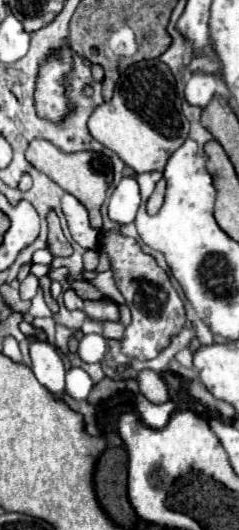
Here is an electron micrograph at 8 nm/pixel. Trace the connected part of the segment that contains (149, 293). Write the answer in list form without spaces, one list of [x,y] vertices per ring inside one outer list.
[[[108,233],[102,237],[102,247],[110,257],[110,267],[116,277],[116,285],[128,301],[132,311],[132,325],[126,327],[124,339],[120,341],[122,351],[134,359],[148,361],[154,359],[164,347],[168,347],[170,339],[180,333],[186,321],[184,303],[178,297],[170,277],[164,269],[158,267],[156,259],[140,249],[136,239],[124,237],[120,233]]]

